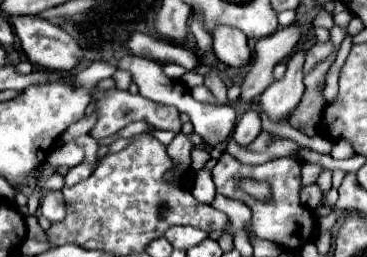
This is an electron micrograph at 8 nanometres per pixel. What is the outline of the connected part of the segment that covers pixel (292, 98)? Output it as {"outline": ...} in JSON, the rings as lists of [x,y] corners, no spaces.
{"outline":[[[299,48],[287,62],[287,72],[281,80],[273,82],[261,96],[259,104],[261,110],[271,118],[279,120],[281,116],[289,114],[297,104],[301,102],[301,96],[305,92],[303,86],[303,60],[305,60],[305,50]]]}

